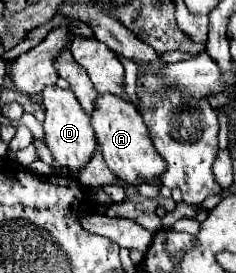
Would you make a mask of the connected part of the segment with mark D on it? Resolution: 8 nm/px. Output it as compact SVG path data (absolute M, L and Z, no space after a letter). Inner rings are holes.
M49 86L43 90L43 106L45 106L45 142L51 150L51 156L55 162L59 162L65 168L83 168L97 148L95 134L91 128L89 116L83 112L79 100L71 90L61 90L59 86Z

